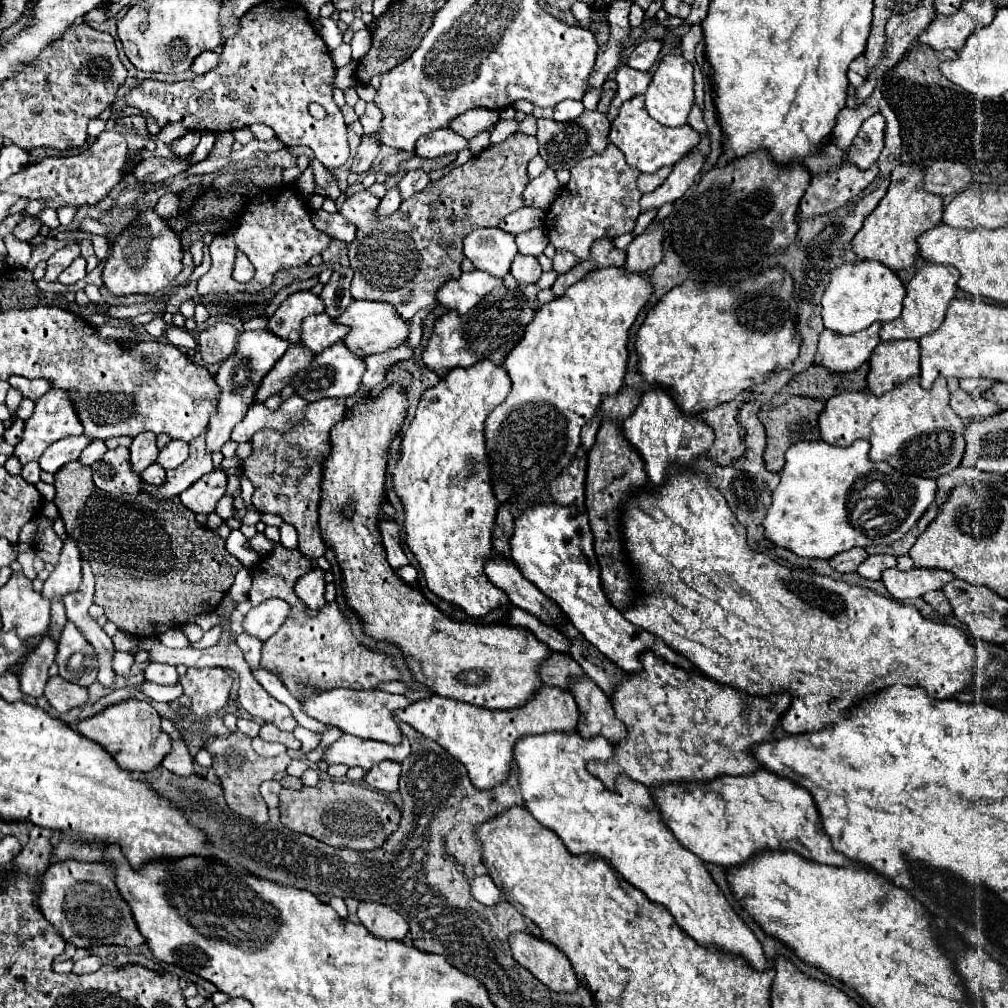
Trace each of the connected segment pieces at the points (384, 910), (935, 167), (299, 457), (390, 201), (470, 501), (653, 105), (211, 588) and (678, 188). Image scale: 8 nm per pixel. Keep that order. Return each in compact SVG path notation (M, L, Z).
M361 902L357 908L357 916L359 916L361 924L377 938L403 940L405 934L409 932L409 926L403 920L403 916L383 904Z
M939 160L933 162L923 176L923 188L927 192L933 192L937 196L949 196L957 194L959 190L967 188L971 182L971 170L965 164L959 162L949 162L949 160Z
M323 398L307 404L303 422L295 424L289 432L261 430L251 438L253 452L243 460L243 476L247 476L255 488L253 506L259 512L271 512L283 518L283 522L295 526L299 544L297 550L307 558L321 558L327 550L319 534L317 508L321 496L323 462L329 456L329 430L345 416L345 398Z
M397 186L395 188L389 188L387 194L381 198L381 204L377 208L377 218L385 218L385 216L391 216L395 210L399 210L399 204L401 204L401 196L399 196L399 190Z
M491 360L477 362L469 368L449 370L437 386L425 390L421 396L415 418L401 440L401 458L391 474L393 490L405 510L405 544L415 554L429 590L439 598L461 606L473 618L481 618L495 608L509 604L505 592L493 586L483 572L485 560L493 554L491 536L497 512L495 494L491 494L491 468L487 466L483 428L487 414L507 398L509 390L511 378L501 364L493 364Z
M669 54L663 56L659 62L657 72L653 74L653 80L645 92L645 106L647 112L661 122L663 126L683 126L687 124L687 116L691 112L691 106L695 102L693 96L693 66L681 56L681 54Z
M69 462L55 472L55 504L65 522L67 534L77 540L81 558L91 564L95 574L93 602L105 610L105 616L123 632L139 638L157 638L169 628L179 628L187 618L201 612L213 612L225 592L231 588L235 574L243 564L231 556L225 548L225 540L201 526L195 514L187 510L179 496L169 500L157 500L147 494L111 496L103 494L93 480L91 468L81 462Z
M697 148L687 154L685 158L681 158L675 166L673 172L669 174L669 178L653 192L643 194L641 198L641 210L647 208L661 208L667 202L675 202L677 198L681 198L685 194L685 190L695 182L695 176L701 172L705 162L705 154L701 154Z

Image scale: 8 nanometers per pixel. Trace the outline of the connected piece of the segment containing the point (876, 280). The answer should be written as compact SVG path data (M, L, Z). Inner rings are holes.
M859 262L859 264L843 264L831 272L831 280L821 298L821 316L825 328L837 334L855 334L863 328L869 328L873 322L891 322L901 314L901 302L905 298L905 286L881 262Z

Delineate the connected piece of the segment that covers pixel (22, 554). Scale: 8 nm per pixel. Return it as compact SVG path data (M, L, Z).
M19 544L19 562L21 562L21 566L23 566L23 574L27 576L27 578L37 578L37 574L35 574L35 570L33 570L33 558L35 558L35 552L33 552L33 548L29 546L29 544Z

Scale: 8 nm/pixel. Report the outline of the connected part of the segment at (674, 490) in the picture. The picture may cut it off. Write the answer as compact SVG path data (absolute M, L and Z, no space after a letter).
M671 466L671 470L665 476L665 482L659 486L649 486L633 496L629 496L623 506L621 506L621 526L623 526L623 546L627 550L627 558L631 558L631 566L635 566L635 574L639 574L639 586L643 586L643 598L639 598L639 602L631 608L631 610L623 610L623 616L643 628L649 630L649 634L657 636L659 640L663 640L669 648L673 648L675 652L679 652L681 656L685 656L701 674L705 674L707 678L721 682L721 684L729 684L737 690L749 692L755 696L766 696L771 693L787 692L791 694L791 710L783 712L783 718L779 720L781 726L785 728L785 732L789 734L803 734L803 732L813 732L813 730L821 730L825 728L829 722L835 722L839 718L843 718L843 712L847 712L851 706L859 704L859 700L863 696L871 696L875 692L879 692L881 688L893 686L893 684L907 684L907 686L917 686L917 680L923 680L923 688L933 696L933 698L953 698L953 694L961 692L967 688L967 684L973 680L973 676L977 674L985 674L989 678L995 678L1001 670L1003 664L997 660L991 660L987 656L985 650L973 646L967 636L963 634L963 630L949 626L949 624L939 624L933 620L927 620L919 614L917 608L913 606L905 606L899 604L895 600L889 600L873 590L861 588L861 586L851 586L843 580L833 580L827 576L817 576L805 570L789 570L777 562L773 562L771 558L767 558L765 554L759 552L751 552L745 540L745 528L739 524L739 520L735 518L735 514L729 510L723 494L713 488L705 474L701 472L691 472L685 468L677 468Z

